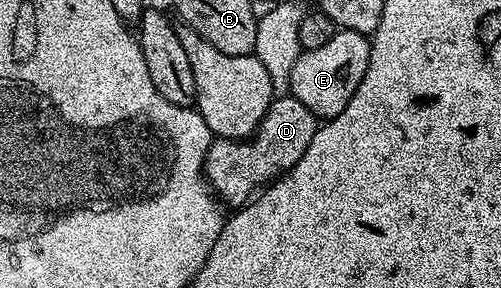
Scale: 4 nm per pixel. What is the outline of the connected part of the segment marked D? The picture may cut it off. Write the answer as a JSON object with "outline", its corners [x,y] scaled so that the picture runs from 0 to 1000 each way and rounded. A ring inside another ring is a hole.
{"outline":[[[577,333],[549,337],[515,448],[497,479],[429,476],[421,490],[407,566],[407,615],[419,656],[453,719],[491,712],[509,663],[563,615],[591,573],[615,500],[623,500],[623,472],[637,434],[637,413],[615,389],[599,347]]]}

